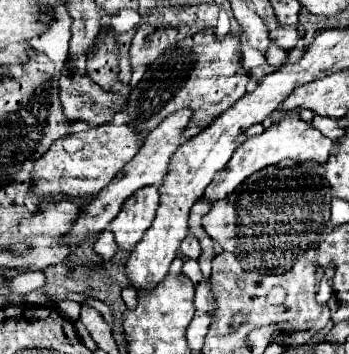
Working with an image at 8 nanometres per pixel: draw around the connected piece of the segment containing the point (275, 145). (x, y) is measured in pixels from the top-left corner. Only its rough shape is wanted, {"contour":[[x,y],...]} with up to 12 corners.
{"contour":[[297,113],[249,137],[203,199],[227,199],[283,159],[325,163],[333,141]]}

